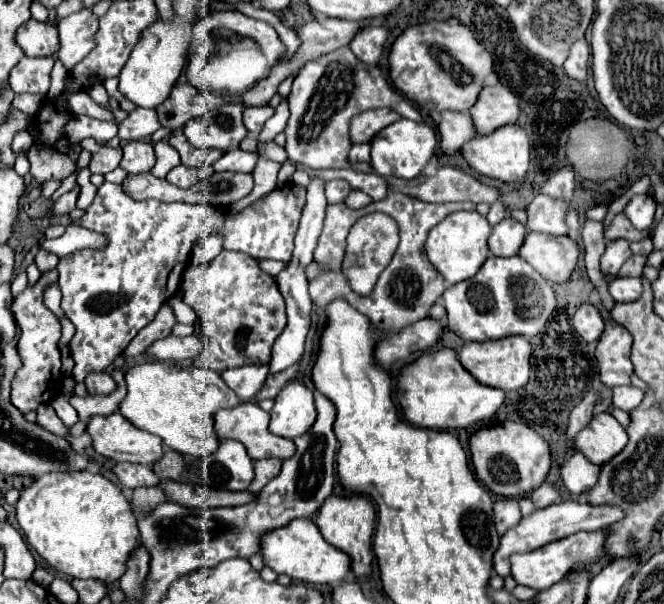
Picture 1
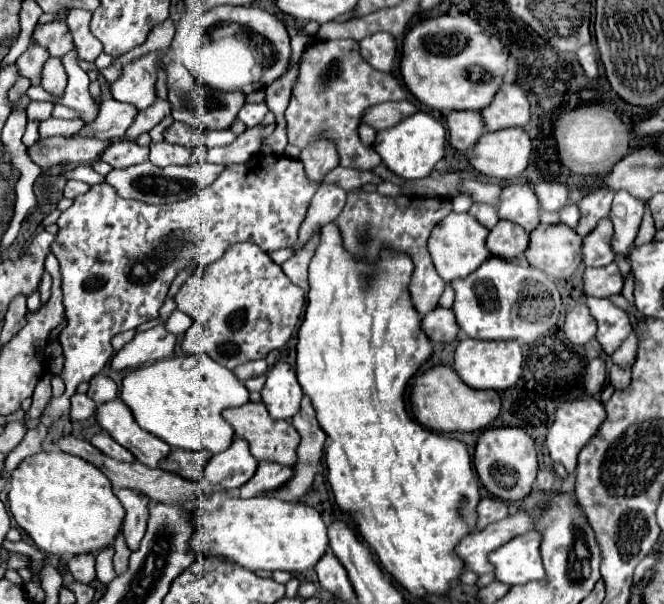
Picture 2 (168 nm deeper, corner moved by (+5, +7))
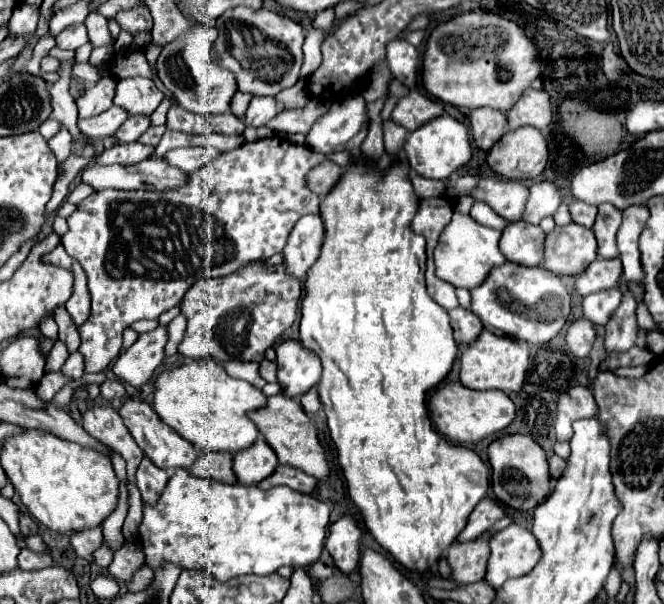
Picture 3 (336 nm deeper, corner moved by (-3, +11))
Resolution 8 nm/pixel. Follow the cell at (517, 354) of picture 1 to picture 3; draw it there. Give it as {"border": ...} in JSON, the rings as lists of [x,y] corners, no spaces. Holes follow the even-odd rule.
{"border":[[[483,331],[475,343],[471,343],[461,355],[461,385],[477,391],[499,389],[505,393],[519,391],[523,387],[525,375],[529,369],[529,347],[527,343],[513,341],[509,337],[497,337],[489,331]]]}

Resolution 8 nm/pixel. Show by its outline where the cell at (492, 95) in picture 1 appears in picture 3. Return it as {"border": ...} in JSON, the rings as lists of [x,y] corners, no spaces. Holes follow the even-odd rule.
{"border":[[[527,89],[517,105],[507,111],[509,129],[519,129],[531,125],[535,129],[545,129],[551,123],[551,97],[547,91]]]}

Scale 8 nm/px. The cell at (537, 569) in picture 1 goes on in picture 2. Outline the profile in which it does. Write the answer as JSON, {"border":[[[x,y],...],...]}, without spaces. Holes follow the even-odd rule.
{"border":[[[527,533],[491,553],[489,561],[495,565],[497,581],[507,585],[539,581],[545,575],[539,551],[541,541],[543,537],[539,533]]]}

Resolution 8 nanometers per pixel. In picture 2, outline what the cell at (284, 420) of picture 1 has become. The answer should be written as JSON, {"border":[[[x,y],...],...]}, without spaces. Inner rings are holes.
{"border":[[[283,361],[275,363],[269,371],[261,397],[273,419],[291,419],[299,411],[303,399],[295,371]]]}

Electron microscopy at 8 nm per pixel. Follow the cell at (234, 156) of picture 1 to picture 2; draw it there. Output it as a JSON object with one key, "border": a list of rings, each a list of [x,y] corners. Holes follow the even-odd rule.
{"border":[[[276,124],[261,127],[255,126],[247,129],[243,135],[239,135],[231,145],[227,147],[213,147],[207,151],[205,161],[209,163],[221,163],[221,165],[235,165],[235,163],[247,163],[261,147],[261,137],[271,135],[276,128]]]}

